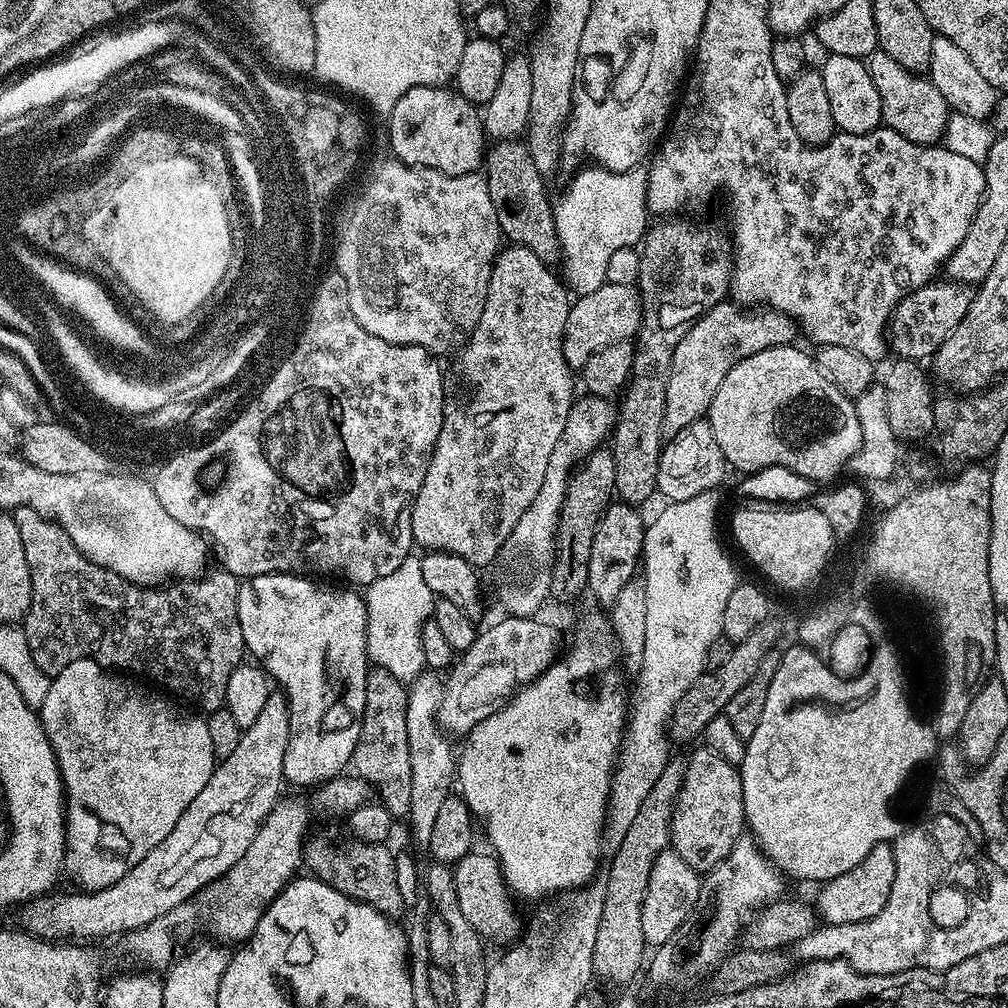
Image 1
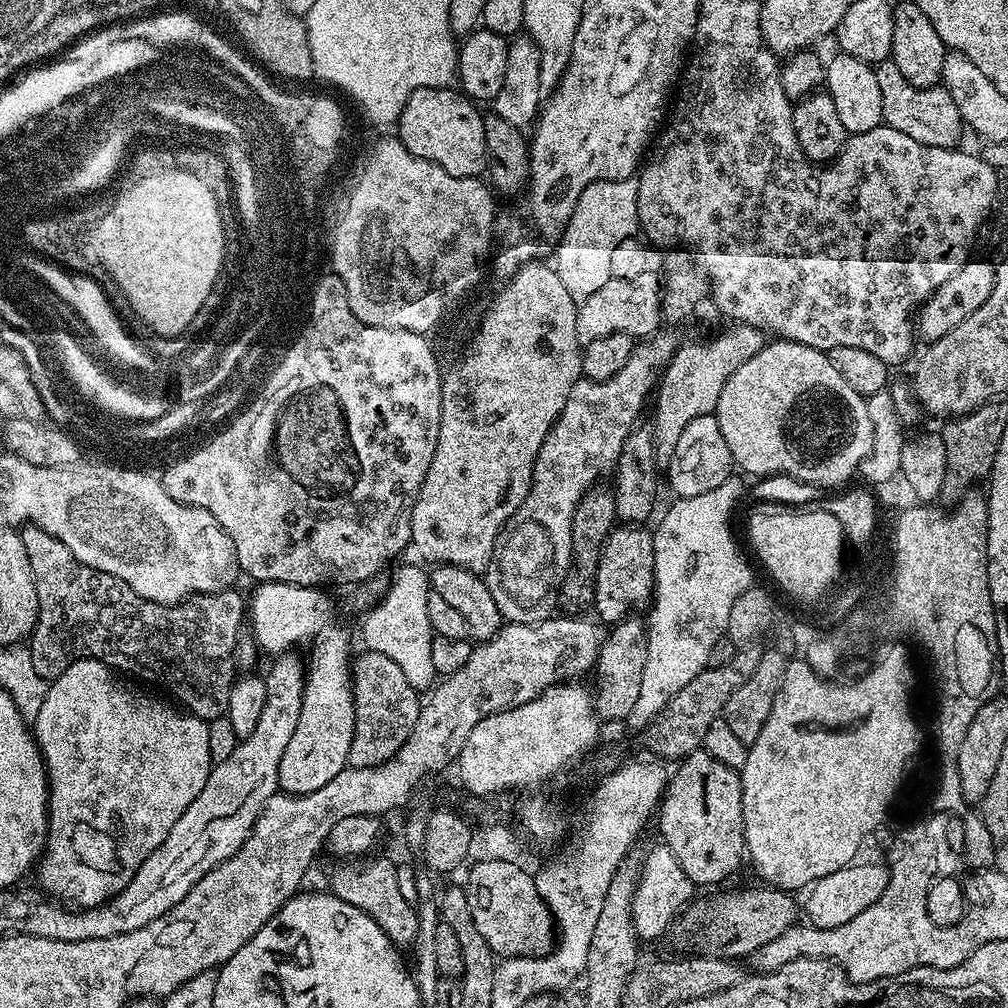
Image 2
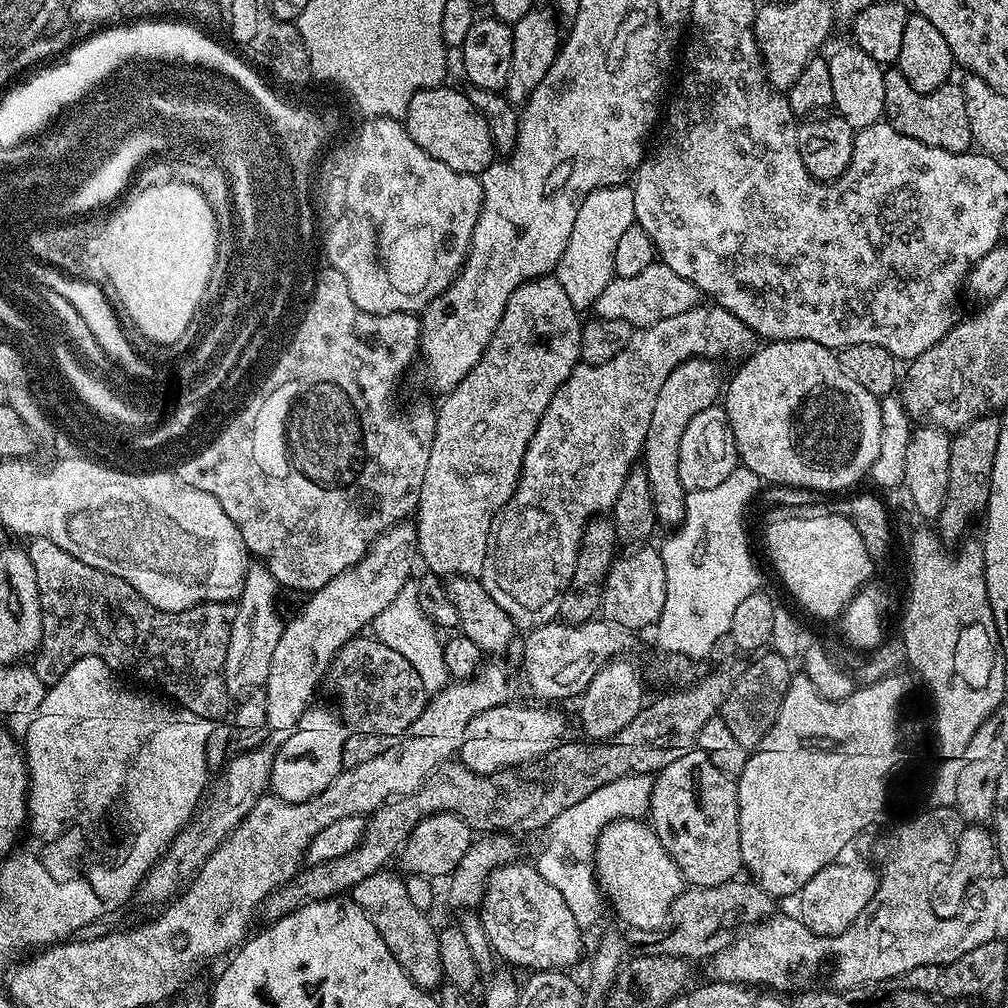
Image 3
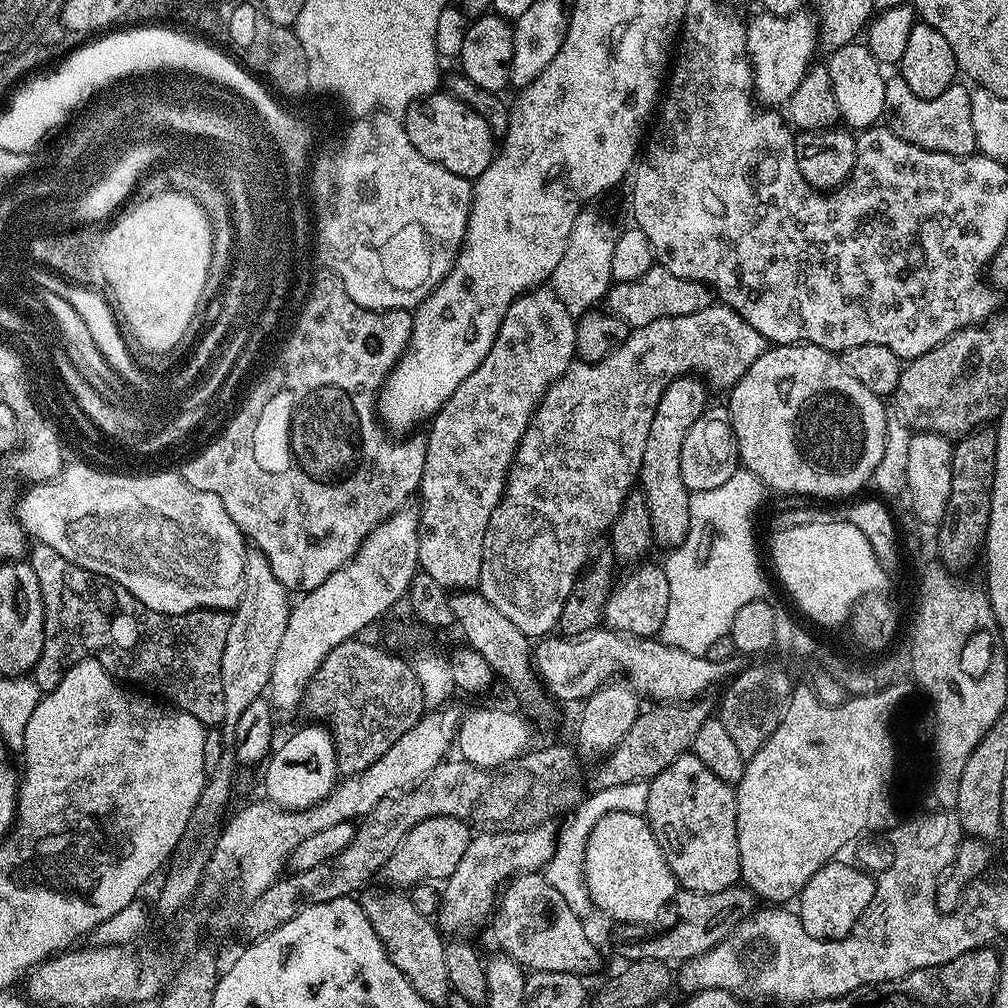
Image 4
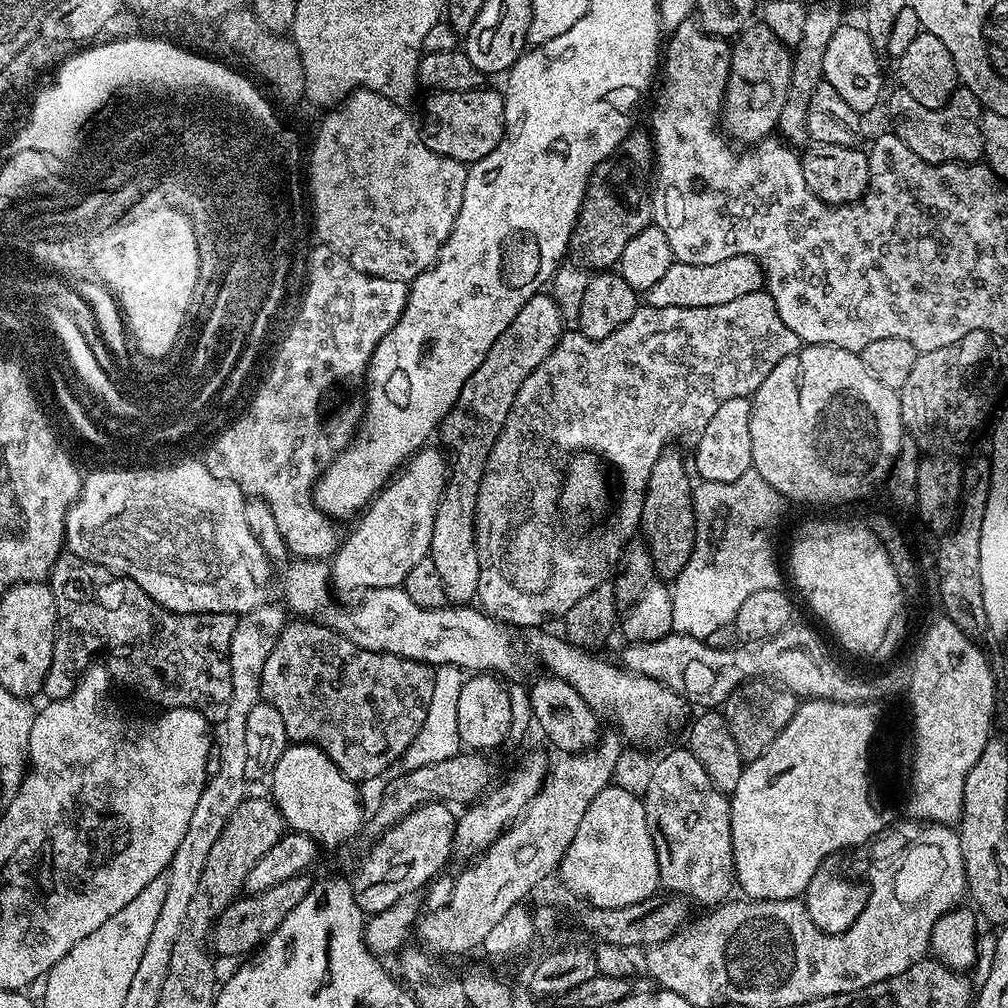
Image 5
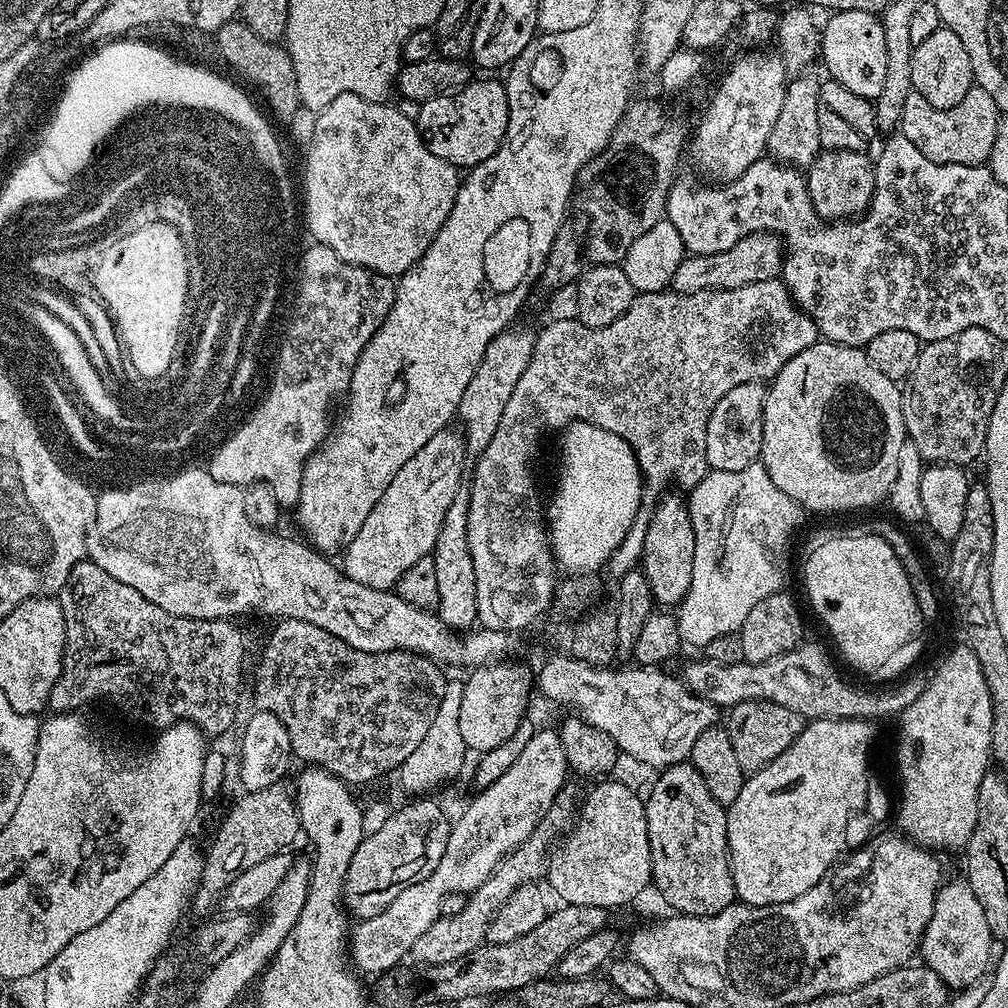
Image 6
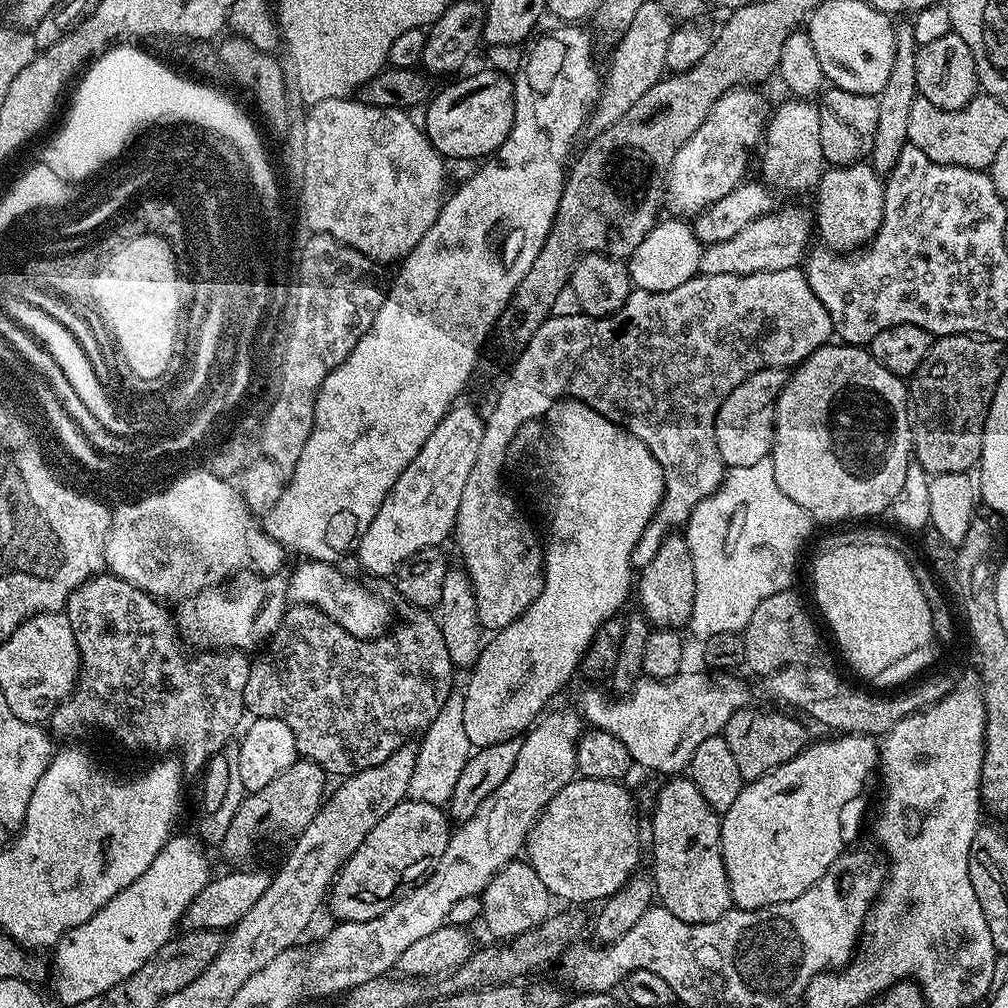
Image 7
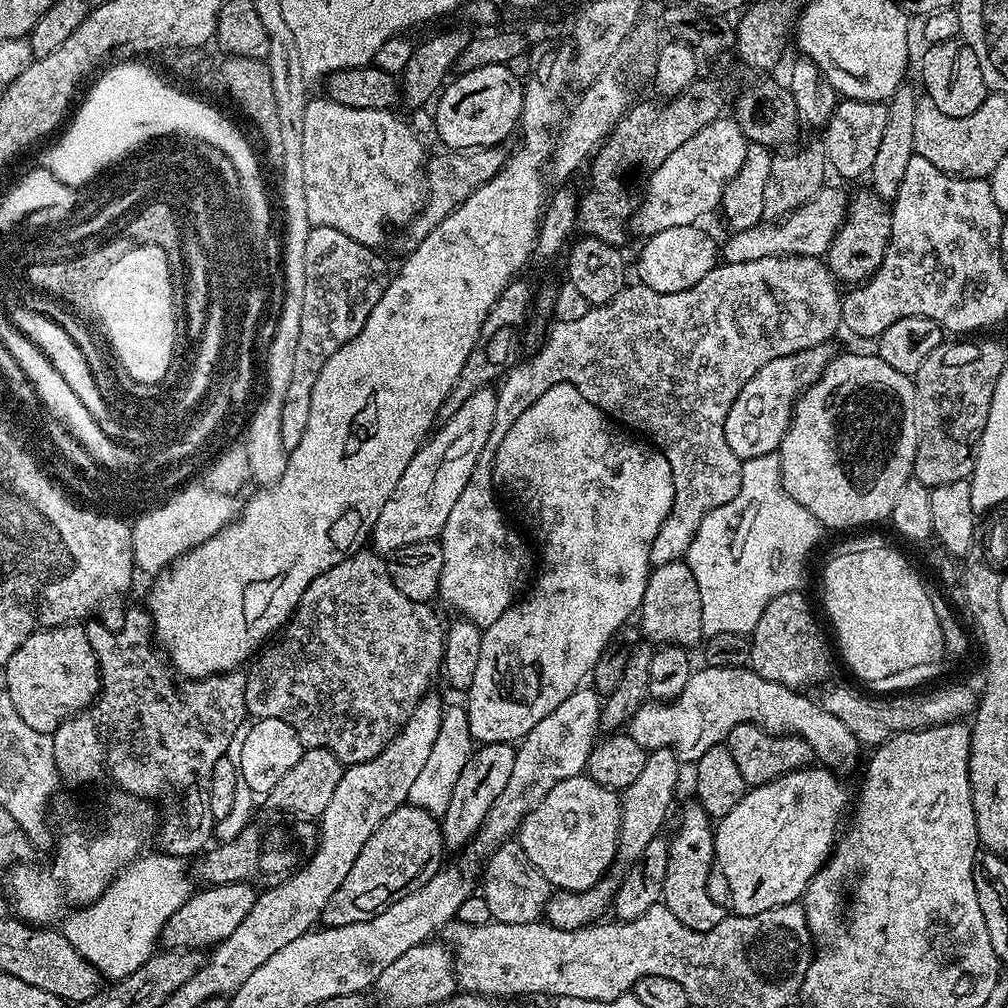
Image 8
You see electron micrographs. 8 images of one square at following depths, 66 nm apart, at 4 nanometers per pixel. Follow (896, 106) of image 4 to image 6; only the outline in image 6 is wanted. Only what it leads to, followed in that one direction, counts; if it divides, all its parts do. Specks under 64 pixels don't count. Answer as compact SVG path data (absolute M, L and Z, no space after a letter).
M972 87L953 108L935 108L926 102L917 92L911 92L902 106L899 135L910 138L910 142L930 162L939 164L957 164L958 166L987 165L990 150L994 148L994 138L1000 125L1002 113L994 98L986 90Z

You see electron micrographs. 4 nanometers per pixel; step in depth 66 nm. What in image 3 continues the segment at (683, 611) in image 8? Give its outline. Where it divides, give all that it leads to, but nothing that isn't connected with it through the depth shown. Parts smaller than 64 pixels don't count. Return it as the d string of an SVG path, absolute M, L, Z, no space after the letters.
M688 360L679 364L670 374L670 378L662 382L662 390L658 390L654 414L650 414L650 430L646 430L642 453L642 467L646 478L650 480L650 494L654 498L657 525L679 526L684 523L686 493L682 478L678 478L678 446L682 442L682 434L686 434L686 426L690 426L690 418L713 407L721 395L722 380L720 384L720 372L716 367L710 360Z

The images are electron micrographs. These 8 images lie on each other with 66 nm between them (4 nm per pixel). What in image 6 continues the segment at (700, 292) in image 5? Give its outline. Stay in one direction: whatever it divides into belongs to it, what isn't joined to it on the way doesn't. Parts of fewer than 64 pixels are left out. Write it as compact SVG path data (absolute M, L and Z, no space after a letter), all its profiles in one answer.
M755 232L734 242L718 254L689 255L677 268L671 287L677 292L707 292L714 288L737 288L754 282L775 280L782 272L782 244L773 233Z

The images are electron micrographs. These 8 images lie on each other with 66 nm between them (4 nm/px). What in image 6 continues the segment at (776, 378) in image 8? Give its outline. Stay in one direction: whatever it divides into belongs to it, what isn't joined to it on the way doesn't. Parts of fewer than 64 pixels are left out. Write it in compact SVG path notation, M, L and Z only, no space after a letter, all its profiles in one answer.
M753 382L734 386L730 394L714 406L706 422L706 458L713 472L733 472L760 460L760 414L764 411L763 383Z

